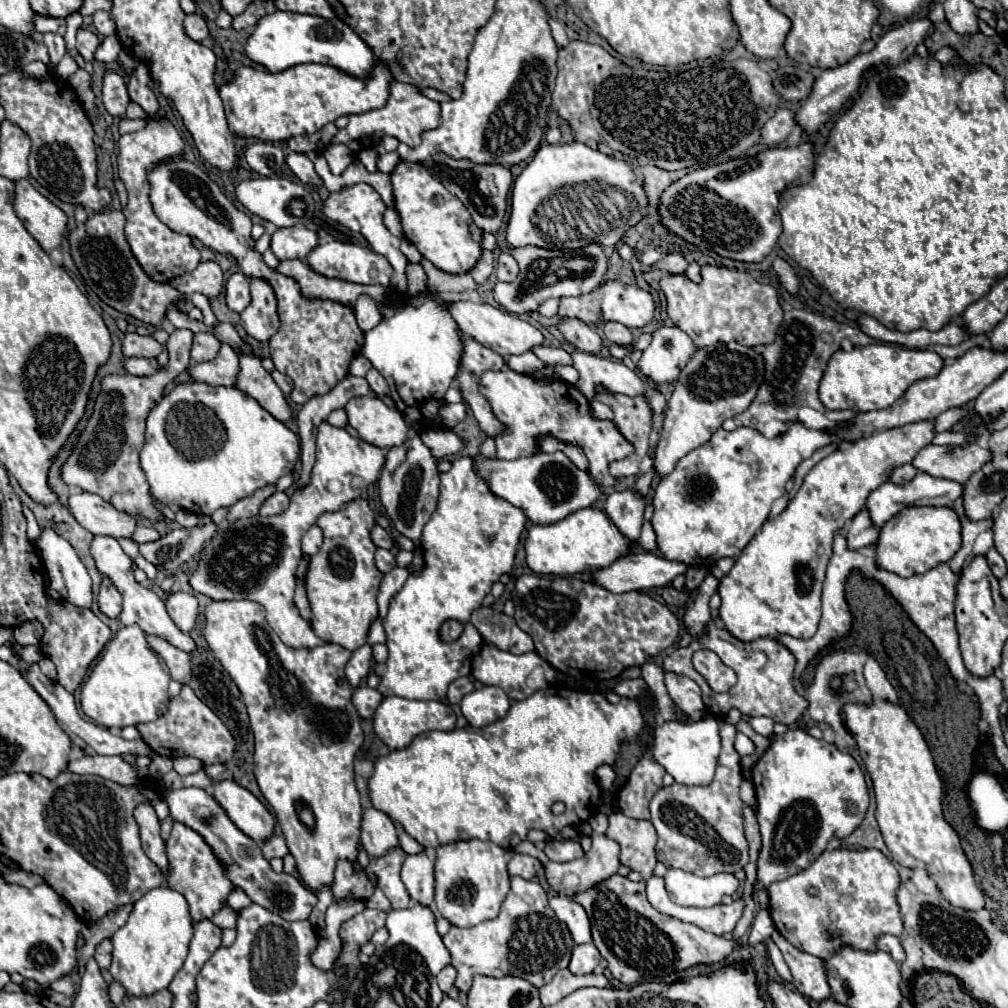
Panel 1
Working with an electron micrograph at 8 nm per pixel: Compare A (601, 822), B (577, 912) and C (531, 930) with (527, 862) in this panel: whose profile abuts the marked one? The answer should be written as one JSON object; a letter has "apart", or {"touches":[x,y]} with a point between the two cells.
{"A":{"touches":[532,856]},"B":"apart","C":{"touches":[523,877]}}

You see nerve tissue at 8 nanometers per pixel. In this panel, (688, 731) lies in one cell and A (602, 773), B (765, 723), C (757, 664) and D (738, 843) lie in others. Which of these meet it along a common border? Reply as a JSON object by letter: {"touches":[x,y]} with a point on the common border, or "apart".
{"A":"apart","B":"apart","C":{"touches":[715,716]},"D":{"touches":[715,766]}}

